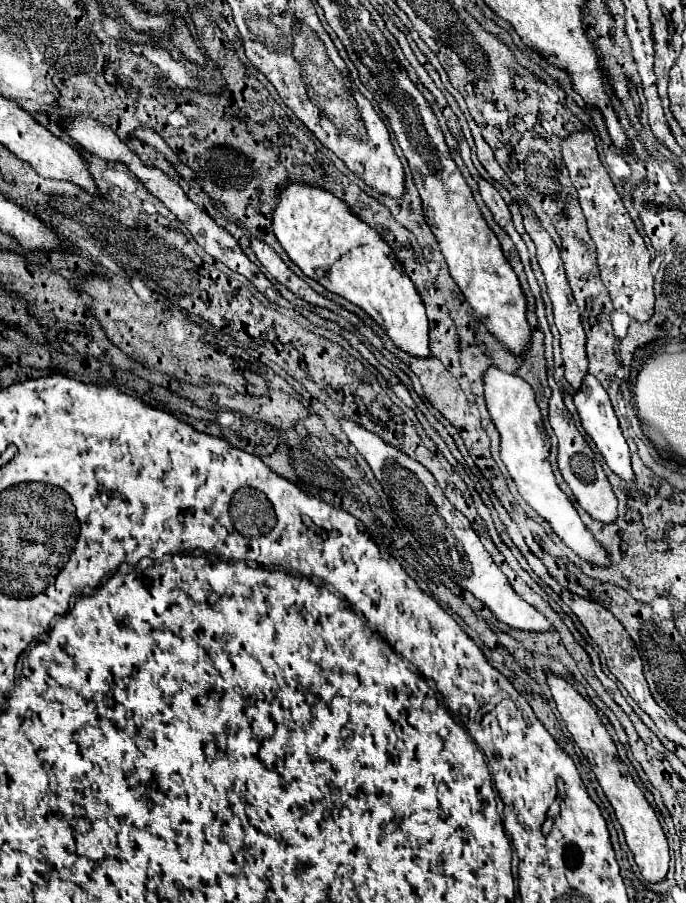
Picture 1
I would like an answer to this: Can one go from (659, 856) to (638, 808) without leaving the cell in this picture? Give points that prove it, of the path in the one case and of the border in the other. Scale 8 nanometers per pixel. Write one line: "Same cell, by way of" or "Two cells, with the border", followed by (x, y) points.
Same cell, by way of (646, 832)

